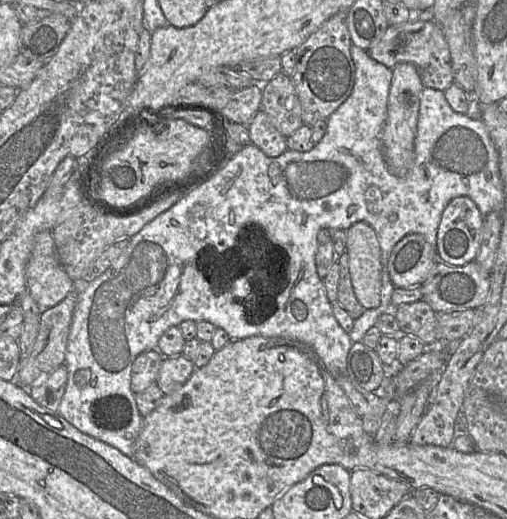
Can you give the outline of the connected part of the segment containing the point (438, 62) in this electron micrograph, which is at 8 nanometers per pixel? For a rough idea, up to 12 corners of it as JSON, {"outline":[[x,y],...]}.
{"outline":[[389,25],[367,52],[390,69],[414,64],[426,88],[454,82],[440,25]]}

